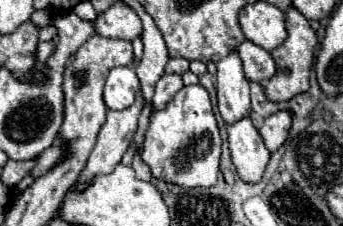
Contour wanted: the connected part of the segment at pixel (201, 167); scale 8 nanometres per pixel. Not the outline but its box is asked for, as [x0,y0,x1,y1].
[137,84,221,188]

